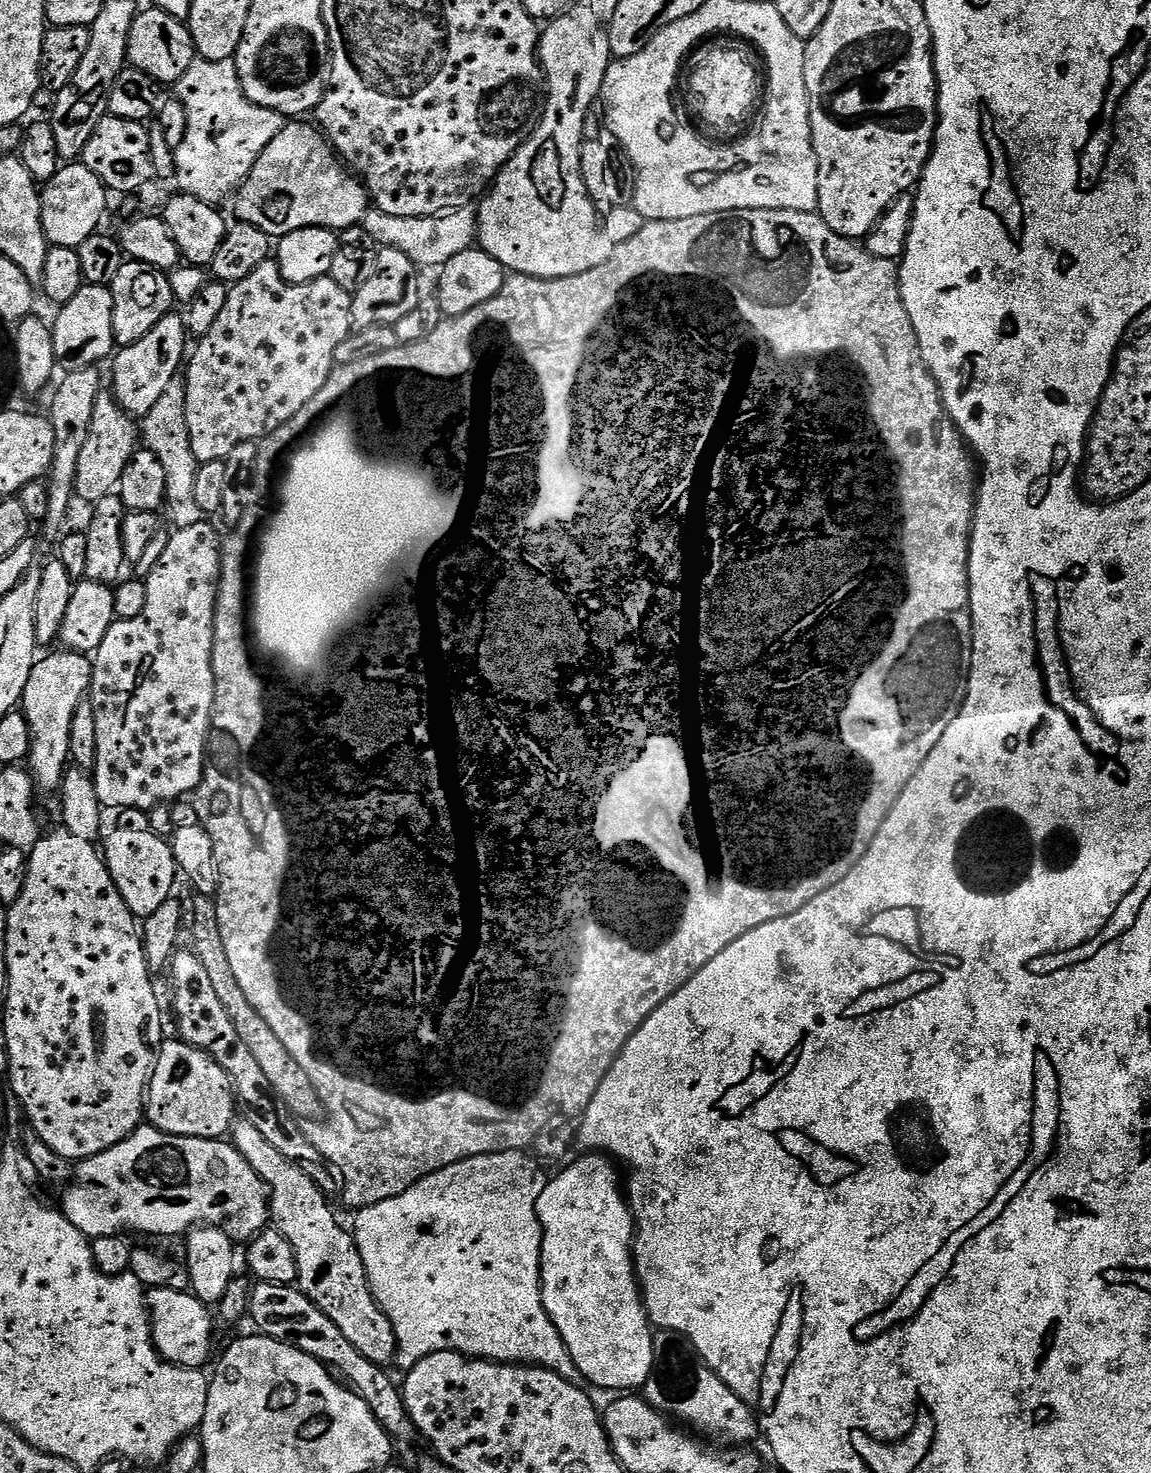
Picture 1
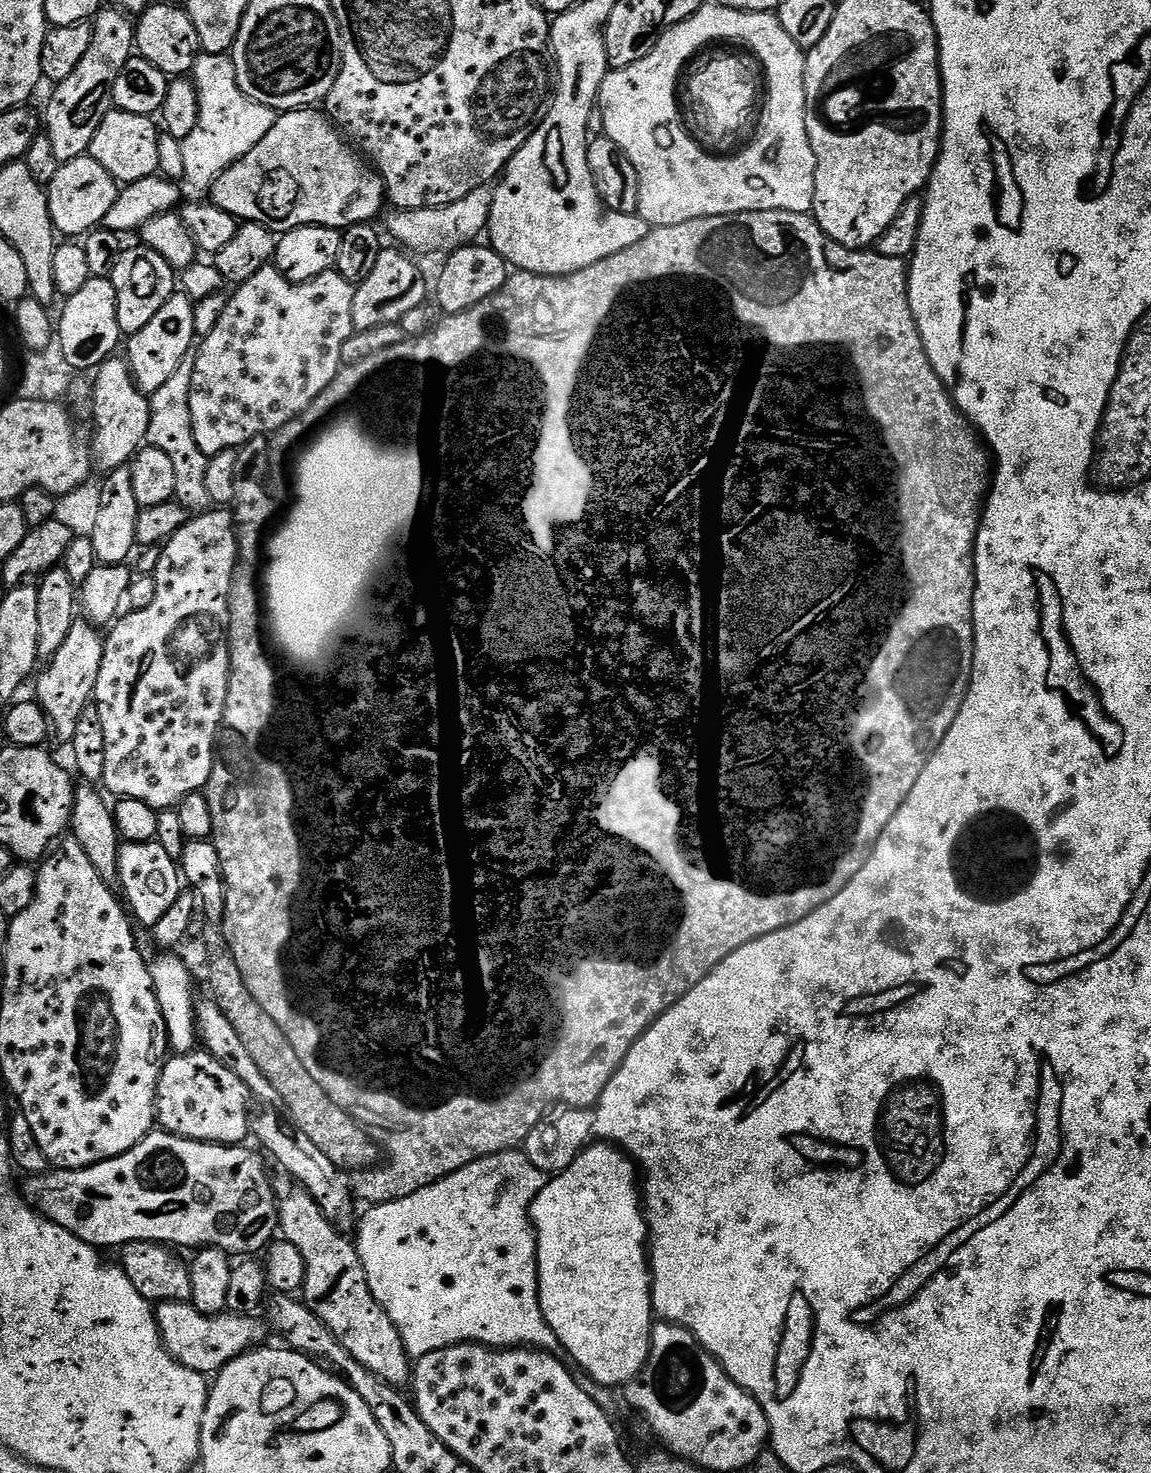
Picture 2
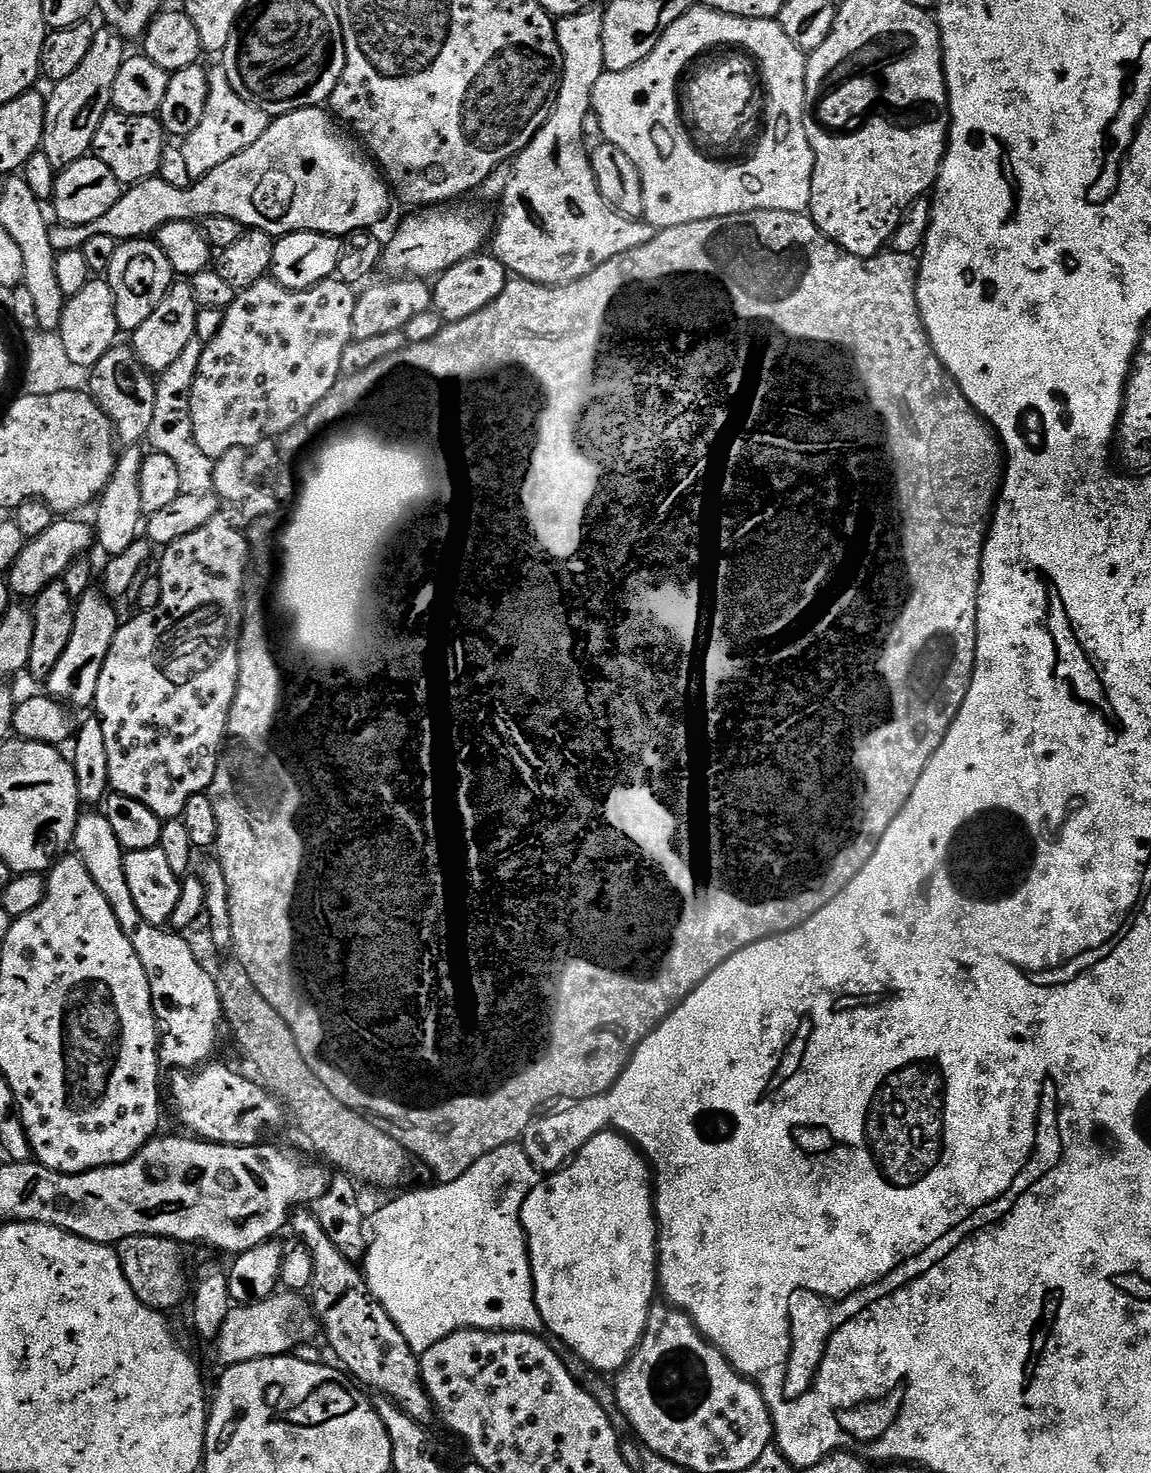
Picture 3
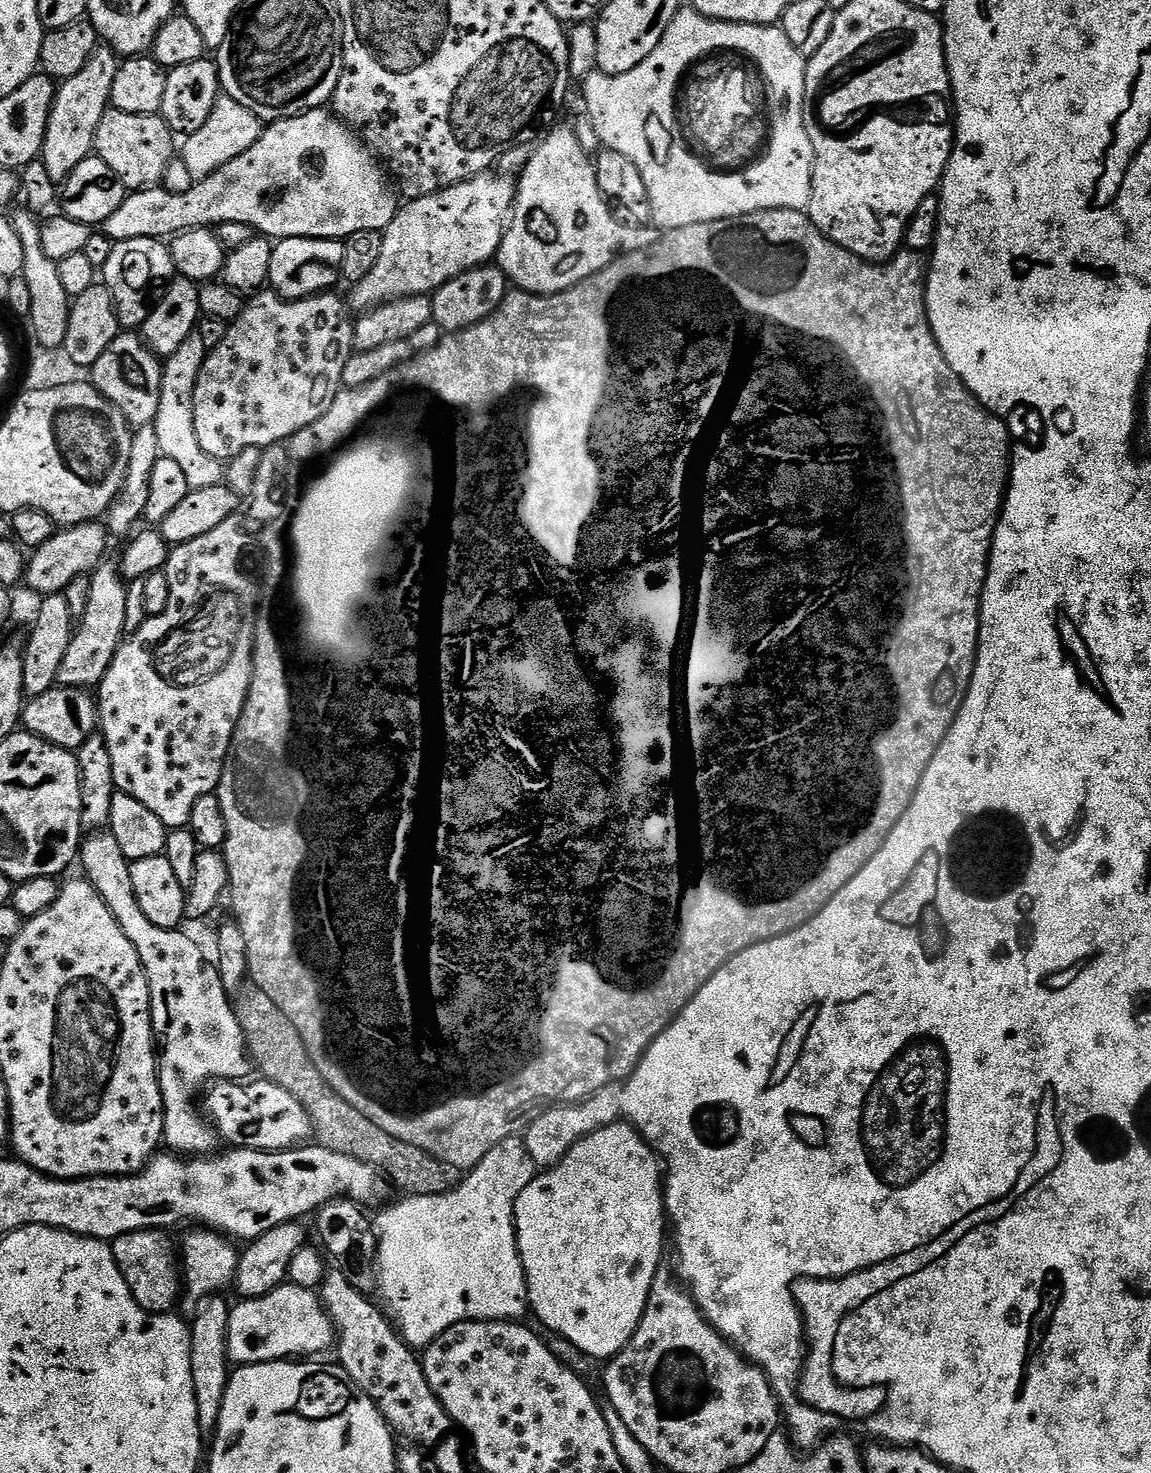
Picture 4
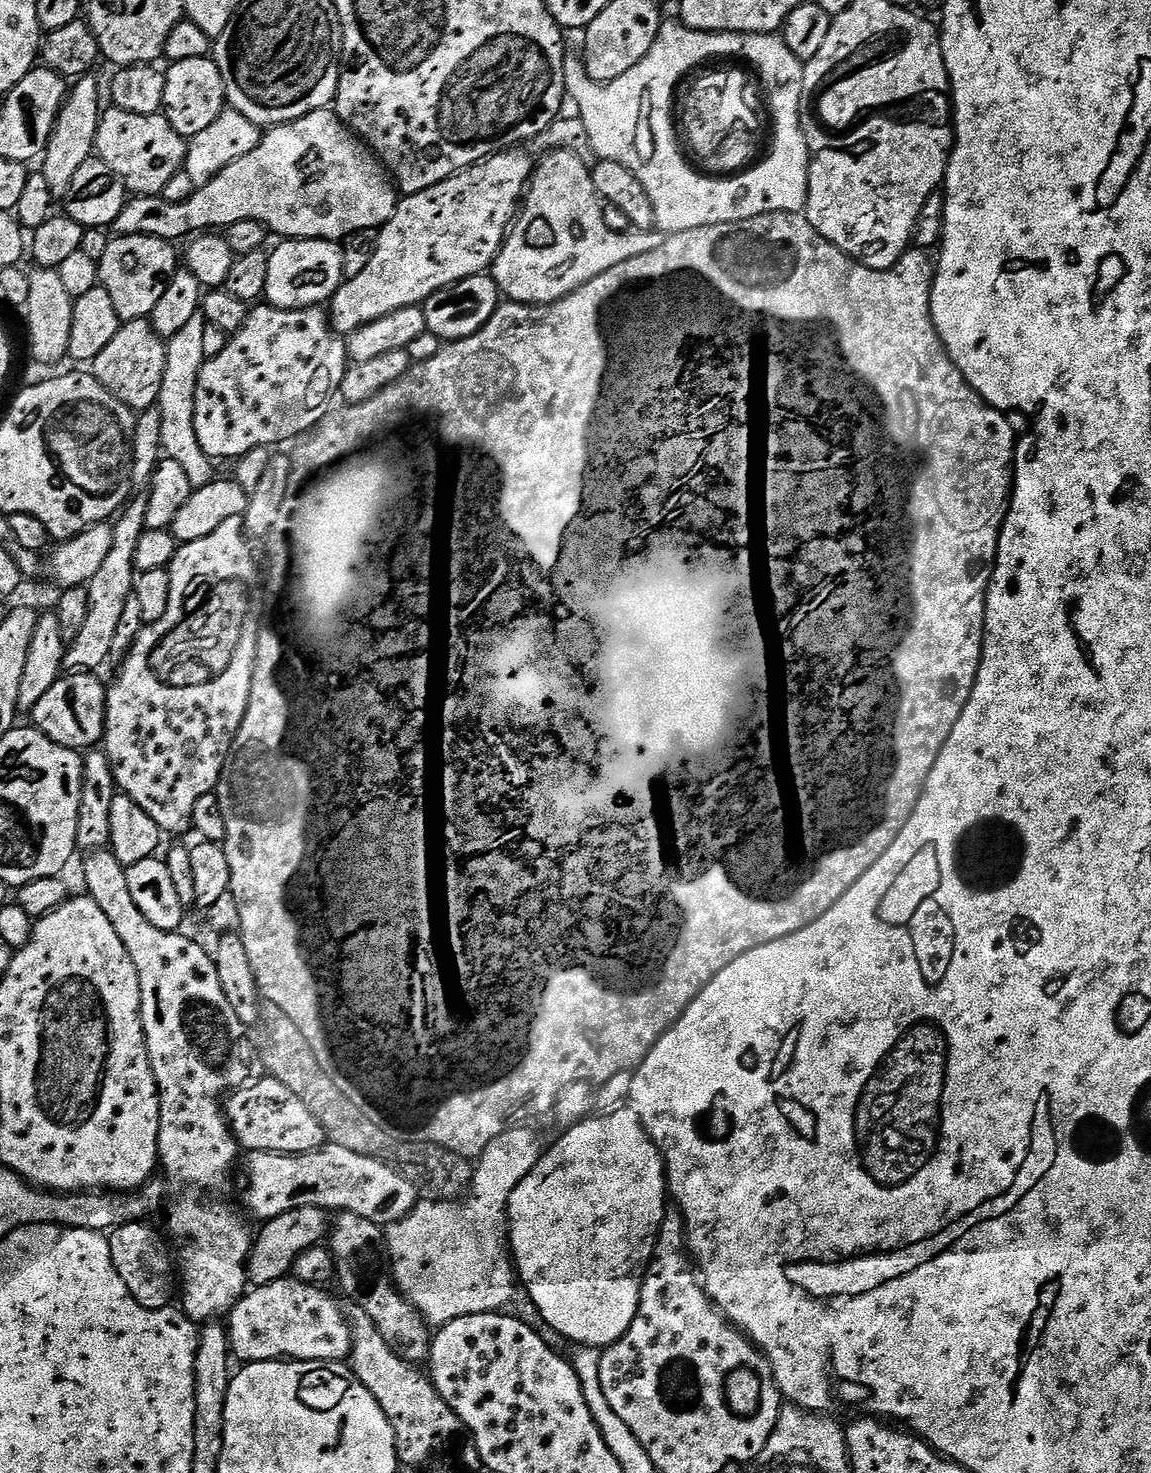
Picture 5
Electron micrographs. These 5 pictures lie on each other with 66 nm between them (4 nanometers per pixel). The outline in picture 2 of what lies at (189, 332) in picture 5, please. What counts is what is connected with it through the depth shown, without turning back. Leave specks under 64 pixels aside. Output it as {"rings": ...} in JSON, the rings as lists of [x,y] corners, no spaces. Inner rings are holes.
{"rings":[[[191,349],[182,358],[181,365],[171,374],[169,381],[149,395],[151,412],[150,426],[147,427],[147,443],[169,455],[173,463],[175,501],[192,514],[207,511],[212,504],[205,480],[209,457],[202,454],[194,441],[193,419],[190,417],[190,383],[196,362],[196,351]]]}

